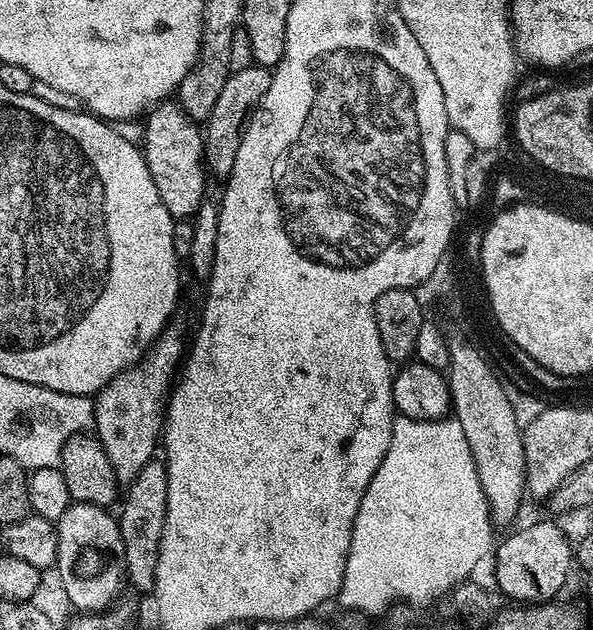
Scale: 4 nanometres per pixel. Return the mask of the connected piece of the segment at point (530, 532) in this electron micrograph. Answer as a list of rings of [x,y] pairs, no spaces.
[[[541,520],[538,524],[529,524],[526,528],[521,528],[518,532],[513,532],[510,534],[509,537],[506,538],[505,541],[498,543],[495,548],[495,556],[497,552],[497,588],[499,591],[502,592],[503,595],[506,596],[506,601],[509,602],[516,602],[518,605],[521,606],[532,606],[534,604],[543,604],[549,601],[552,601],[554,598],[560,597],[557,596],[561,592],[561,587],[564,586],[565,583],[569,580],[569,567],[572,569],[575,564],[575,552],[574,549],[571,547],[571,540],[569,544],[569,540],[565,537],[565,532],[563,529],[560,528],[557,524],[552,524],[549,520]]]

